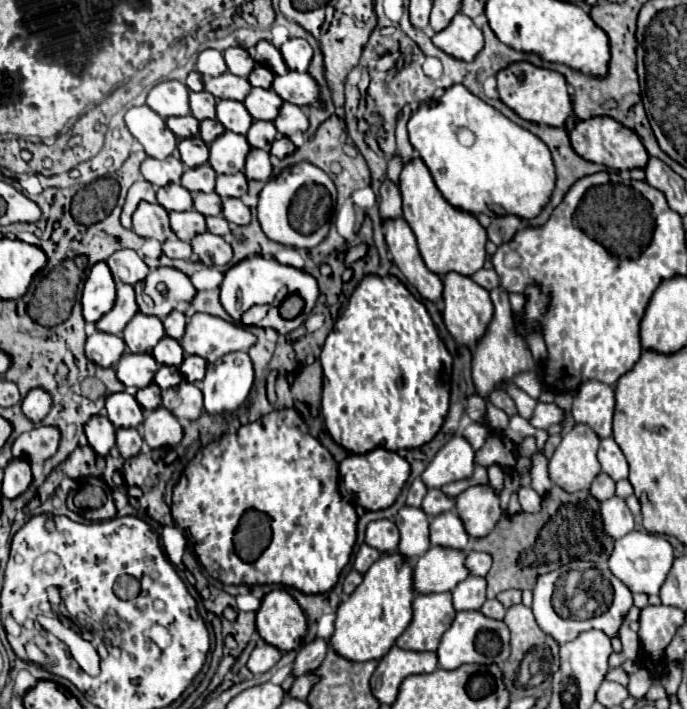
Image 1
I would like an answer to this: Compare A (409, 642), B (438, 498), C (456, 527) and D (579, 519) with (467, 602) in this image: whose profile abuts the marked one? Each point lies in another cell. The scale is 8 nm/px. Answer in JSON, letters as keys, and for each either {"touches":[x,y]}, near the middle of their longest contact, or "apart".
{"A":{"touches":[452,601]},"B":"apart","C":"apart","D":{"touches":[486,587]}}

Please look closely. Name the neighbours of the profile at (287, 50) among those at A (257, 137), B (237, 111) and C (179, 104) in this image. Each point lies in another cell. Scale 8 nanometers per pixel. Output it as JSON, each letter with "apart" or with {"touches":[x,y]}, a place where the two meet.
{"A":"apart","B":"apart","C":"apart"}

